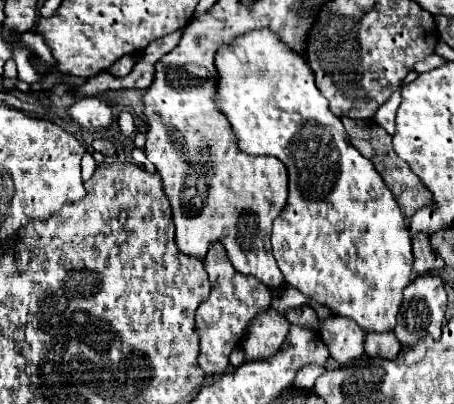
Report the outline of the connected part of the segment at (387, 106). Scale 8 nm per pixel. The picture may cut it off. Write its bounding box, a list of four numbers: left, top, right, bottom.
[375,92,401,134]

